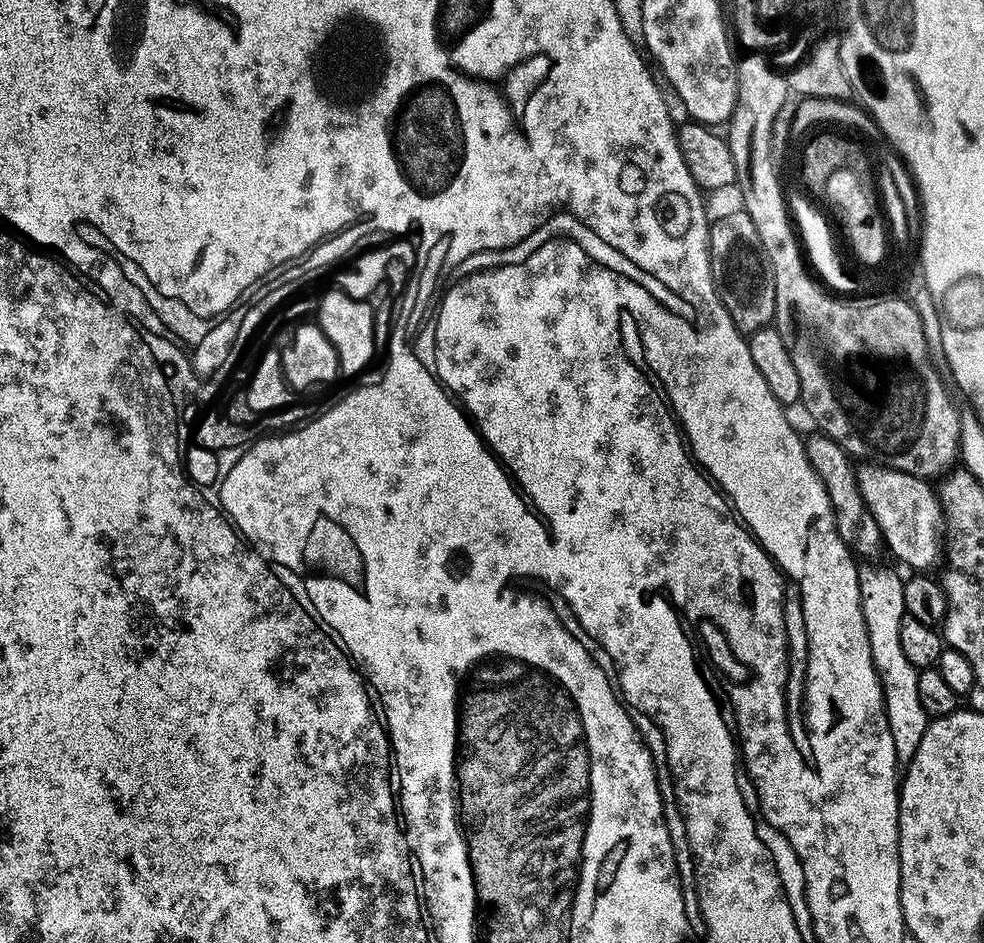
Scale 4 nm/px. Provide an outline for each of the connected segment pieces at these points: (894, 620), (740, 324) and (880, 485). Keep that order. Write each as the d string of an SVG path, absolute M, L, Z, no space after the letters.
M868 562L860 568L862 614L866 618L870 654L884 691L884 709L888 715L890 734L894 734L896 759L901 765L907 766L914 762L914 754L918 754L918 746L922 746L930 717L922 706L922 693L918 691L921 669L916 668L914 662L906 658L906 650L902 650L902 622L908 615L905 577L900 577L888 568L876 567L880 566Z
M739 210L728 212L717 220L715 217L711 221L708 233L716 289L740 335L747 338L758 330L773 327L778 306L775 275L763 250L761 235L758 234L750 214L745 210Z
M879 462L865 463L856 477L862 498L866 498L866 506L870 506L870 514L874 522L878 522L878 530L882 530L889 553L893 552L906 567L917 568L914 570L920 574L927 573L927 568L942 560L940 531L944 532L946 528L946 508L929 481L885 468Z

